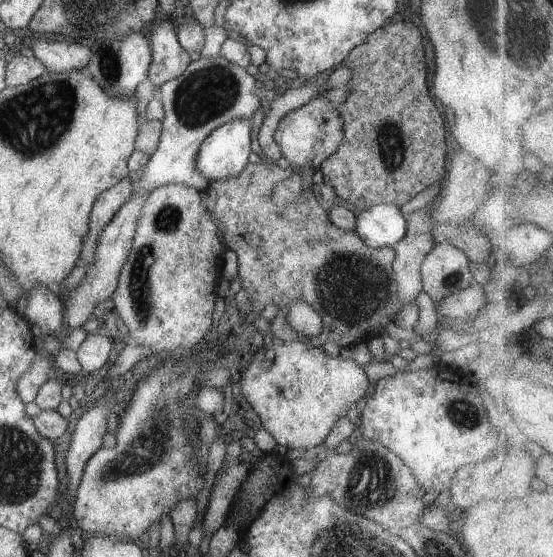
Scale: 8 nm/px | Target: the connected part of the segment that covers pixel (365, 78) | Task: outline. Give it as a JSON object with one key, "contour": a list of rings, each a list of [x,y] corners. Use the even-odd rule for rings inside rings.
{"contour":[[[411,22],[384,23],[368,34],[362,44],[355,46],[342,64],[351,70],[353,82],[345,101],[338,105],[342,120],[341,141],[319,164],[323,183],[333,188],[338,200],[344,200],[361,211],[378,203],[400,208],[429,184],[445,178],[448,168],[444,159],[446,138],[442,118],[426,90],[422,36]],[[410,114],[414,114],[414,122],[408,122]]]}

